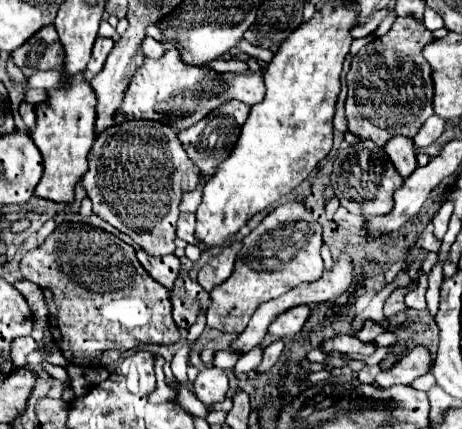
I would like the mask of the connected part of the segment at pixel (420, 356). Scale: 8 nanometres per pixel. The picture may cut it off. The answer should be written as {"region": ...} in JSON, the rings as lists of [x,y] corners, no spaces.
{"region":[[[415,346],[409,354],[405,354],[401,360],[397,360],[397,364],[393,364],[393,368],[389,370],[381,370],[375,378],[375,382],[383,388],[395,386],[395,384],[411,384],[417,376],[427,374],[431,364],[429,352],[423,346]]]}

